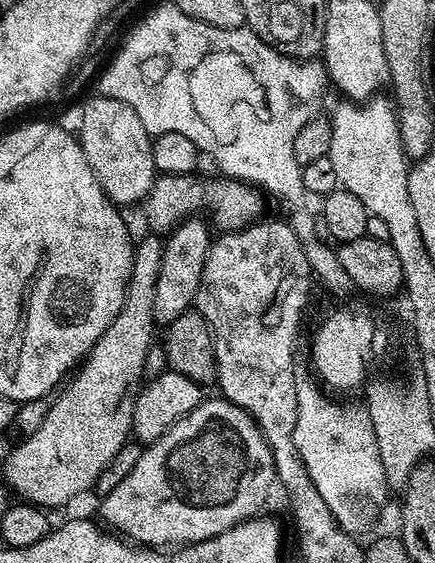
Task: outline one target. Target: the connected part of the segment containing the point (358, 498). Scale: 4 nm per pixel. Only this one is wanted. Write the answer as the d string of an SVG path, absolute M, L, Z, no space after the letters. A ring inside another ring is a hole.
M299 380L296 391L296 451L308 467L308 475L328 503L330 513L338 525L348 534L359 535L378 517L378 508L386 501L388 486L384 475L384 463L380 463L380 447L376 447L376 431L372 427L370 412L361 404L346 405L341 409L334 401L325 397L327 394L313 380Z

